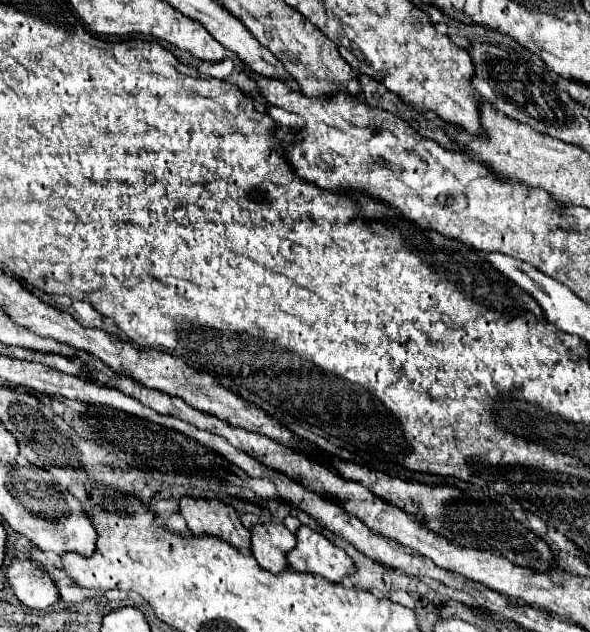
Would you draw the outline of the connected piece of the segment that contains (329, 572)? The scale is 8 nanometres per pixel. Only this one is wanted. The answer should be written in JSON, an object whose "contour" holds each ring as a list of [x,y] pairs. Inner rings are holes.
{"contour":[[[308,526],[298,528],[296,546],[286,554],[286,560],[294,570],[318,574],[330,582],[340,582],[344,576],[354,572],[352,558]]]}

